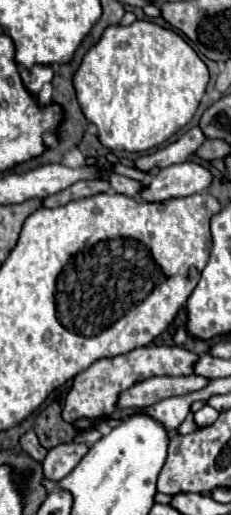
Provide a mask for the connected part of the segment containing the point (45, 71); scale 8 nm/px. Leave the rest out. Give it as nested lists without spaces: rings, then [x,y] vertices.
[[[34,65],[32,69],[18,67],[18,71],[20,71],[20,77],[22,77],[24,87],[26,87],[28,93],[32,93],[34,97],[40,93],[42,85],[44,85],[44,83],[50,83],[52,77],[54,77],[52,67],[44,67],[44,65]]]

